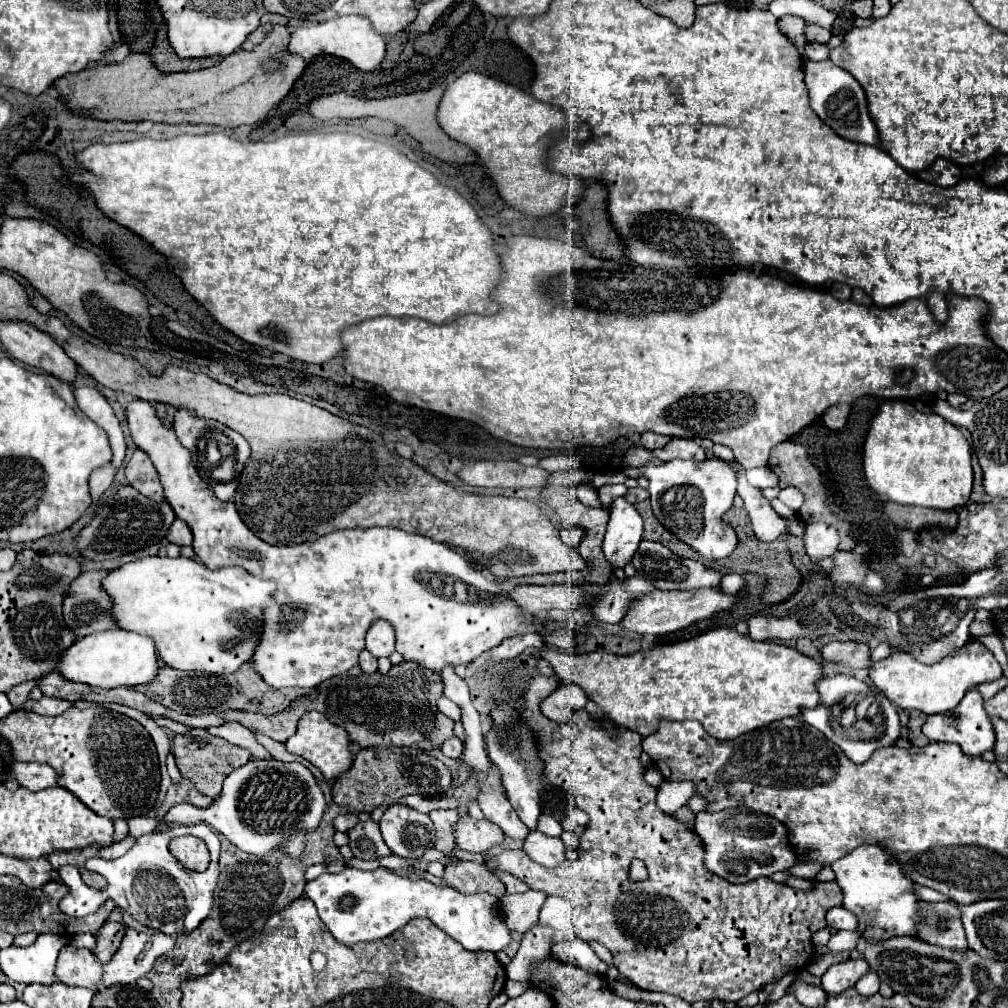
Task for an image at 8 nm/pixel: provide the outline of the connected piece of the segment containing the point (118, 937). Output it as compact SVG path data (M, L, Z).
M105 922L103 928L99 928L99 932L95 934L97 938L97 946L95 946L95 956L99 956L99 960L105 964L113 958L113 954L119 950L119 944L125 936L127 926L123 922Z

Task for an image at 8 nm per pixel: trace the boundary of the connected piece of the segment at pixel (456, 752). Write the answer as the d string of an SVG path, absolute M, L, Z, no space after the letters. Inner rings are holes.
M451 738L451 740L447 740L447 744L441 748L441 752L443 752L447 758L451 758L451 760L459 760L459 758L461 758L461 752L463 752L463 742Z

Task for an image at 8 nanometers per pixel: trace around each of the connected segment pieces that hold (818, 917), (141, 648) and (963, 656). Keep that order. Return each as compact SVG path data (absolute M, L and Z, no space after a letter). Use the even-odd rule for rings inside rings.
M535 676L527 690L525 690L525 704L529 708L529 722L531 728L535 728L535 732L539 732L539 740L543 740L543 760L545 760L545 778L555 784L555 786L566 790L566 792L575 798L576 806L585 810L589 814L589 824L585 828L585 832L581 834L581 844L579 844L579 860L575 862L563 862L555 868L545 868L537 862L533 862L523 850L507 850L507 852L501 852L497 856L497 864L501 870L517 876L519 880L523 880L531 890L541 890L545 892L547 896L561 896L565 898L565 904L567 904L567 926L565 930L553 930L553 936L555 932L565 932L565 940L571 938L581 938L585 942L599 942L603 946L607 946L615 958L615 968L619 970L619 974L633 986L641 988L641 990L653 990L653 992L665 992L665 994L673 994L673 996L679 996L687 1002L697 1002L697 1000L713 1000L713 998L719 998L723 1002L739 1002L743 996L755 992L755 990L761 990L763 986L771 984L771 982L777 982L781 980L791 968L799 966L803 968L815 954L815 948L813 948L813 942L811 942L811 936L813 932L821 930L821 928L827 928L827 920L825 920L825 914L835 908L835 906L841 906L843 904L843 894L841 894L841 888L835 884L835 882L819 882L813 890L799 890L799 888L791 888L787 884L781 884L781 882L773 882L771 878L767 878L767 894L759 894L755 890L753 884L731 884L723 878L719 878L717 874L713 874L711 870L705 868L705 848L703 848L703 842L699 840L699 836L693 832L693 828L689 828L687 824L683 824L681 820L677 820L675 816L671 814L665 814L657 808L655 804L655 796L657 796L657 788L647 784L645 782L645 768L641 766L641 736L627 730L627 728L621 728L621 734L617 740L613 740L611 736L607 736L605 730L601 730L595 722L593 722L593 716L583 716L583 718L575 718L575 722L568 723L555 723L549 718L541 714L541 708L539 704L551 695L559 686L557 678L545 678L545 676ZM639 858L649 876L647 880L643 882L633 882L629 878L629 868L631 868L631 862Z
M113 628L107 632L95 632L85 638L79 638L65 654L63 660L59 662L59 672L73 682L83 682L93 688L101 690L111 690L119 686L137 686L137 684L149 684L157 676L161 668L161 660L155 648L153 638L137 634L137 632L127 632L123 628Z
M969 642L929 666L921 664L919 660L915 660L915 656L909 656L905 652L893 652L889 658L879 660L871 666L869 686L903 710L919 710L931 716L953 710L969 688L979 686L983 682L993 682L1001 674L1003 670L995 656L981 642Z

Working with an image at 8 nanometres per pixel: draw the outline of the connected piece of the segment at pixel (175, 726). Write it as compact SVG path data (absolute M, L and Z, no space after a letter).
M148 715L148 716L150 718L152 718L153 720L155 720L155 722L157 722L157 724L159 724L160 726L169 728L170 730L172 730L175 733L183 734L183 733L187 732L187 730L191 729L190 726L179 724L179 723L177 723L171 719L165 718L165 717L151 716L151 715Z

